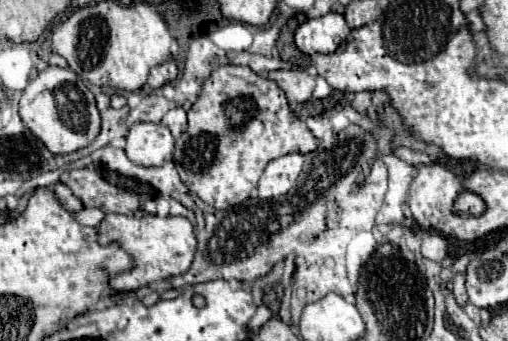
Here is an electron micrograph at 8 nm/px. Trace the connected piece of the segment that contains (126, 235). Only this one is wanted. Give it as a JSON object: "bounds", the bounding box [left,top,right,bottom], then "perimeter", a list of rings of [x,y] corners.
{"bounds":[99,214,197,292],"perimeter":[[[107,214],[101,224],[99,224],[99,242],[109,244],[117,242],[131,258],[133,258],[133,268],[109,276],[109,284],[115,292],[131,292],[137,290],[149,282],[155,280],[167,280],[171,276],[185,274],[193,262],[195,248],[197,248],[197,238],[193,234],[193,226],[187,218],[183,216],[123,216],[123,214]]]}

